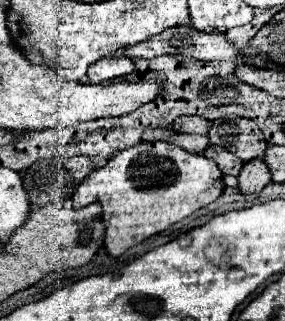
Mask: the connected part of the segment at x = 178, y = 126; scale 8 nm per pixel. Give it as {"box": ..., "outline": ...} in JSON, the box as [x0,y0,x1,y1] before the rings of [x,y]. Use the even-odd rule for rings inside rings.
{"box":[171,116,209,134],"outline":[[[179,116],[171,124],[171,128],[177,132],[185,132],[185,134],[207,134],[209,122],[201,116]]]}

